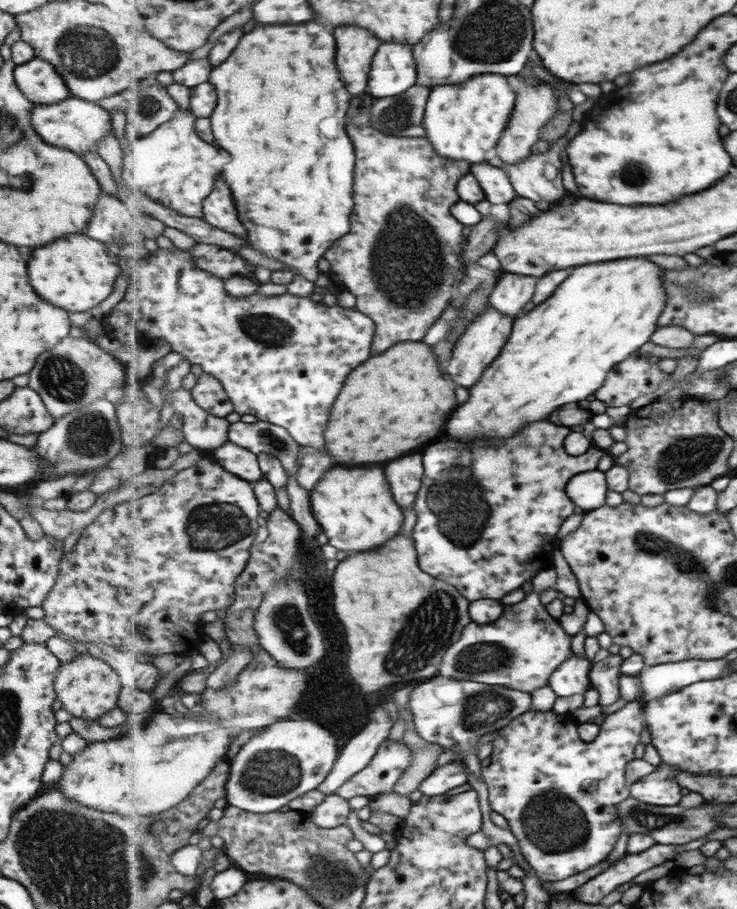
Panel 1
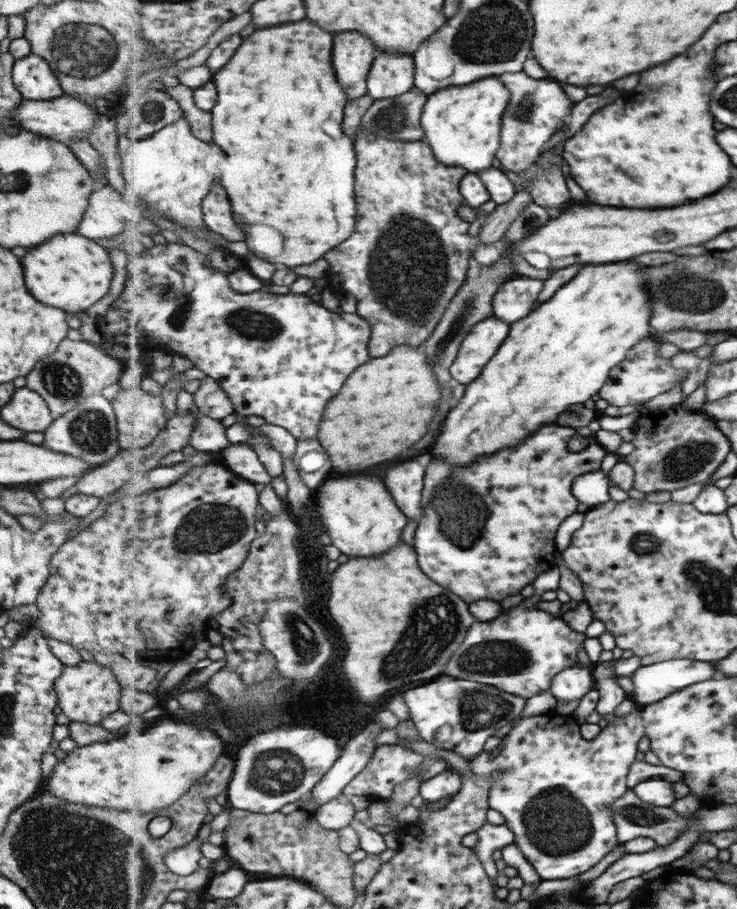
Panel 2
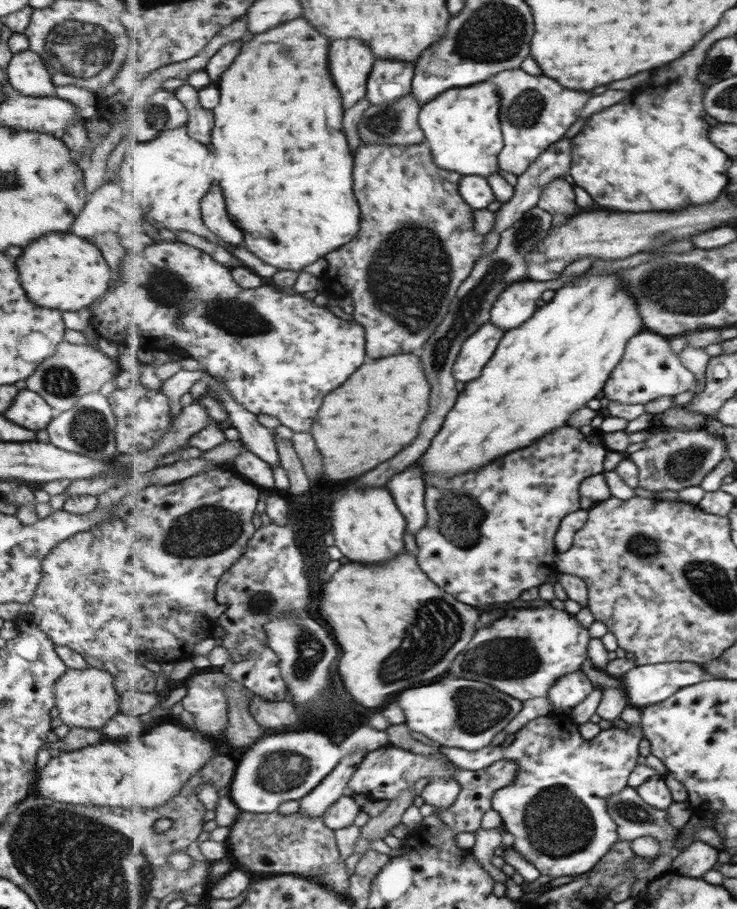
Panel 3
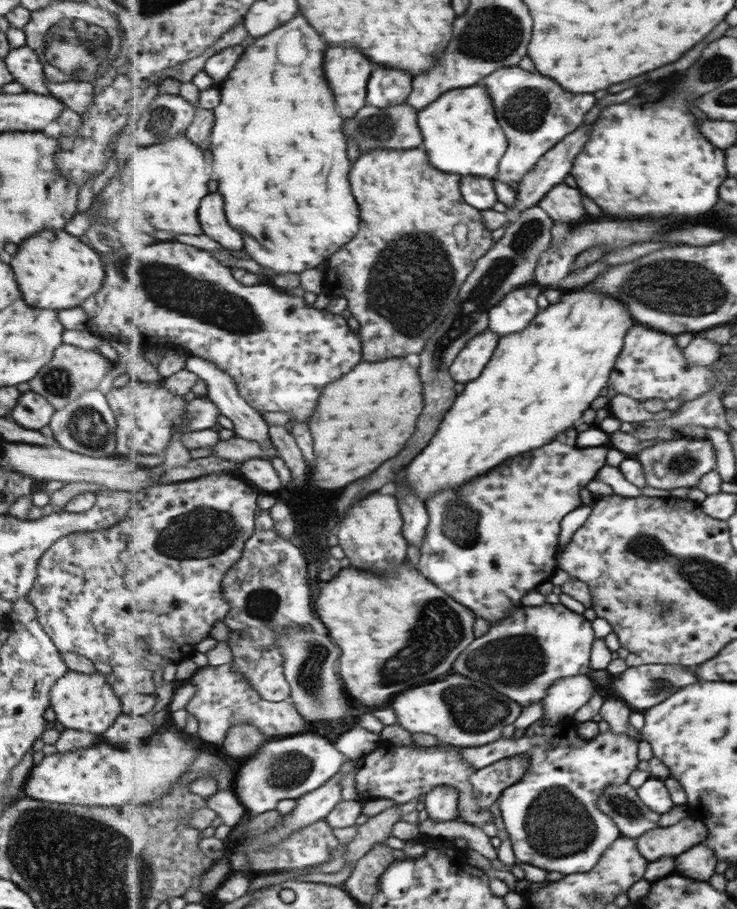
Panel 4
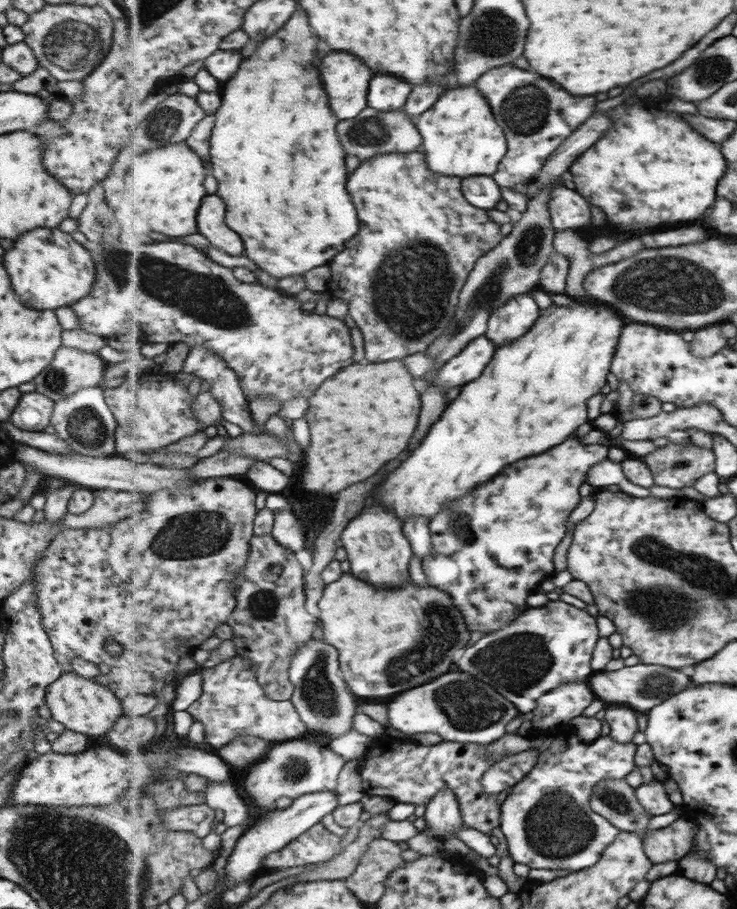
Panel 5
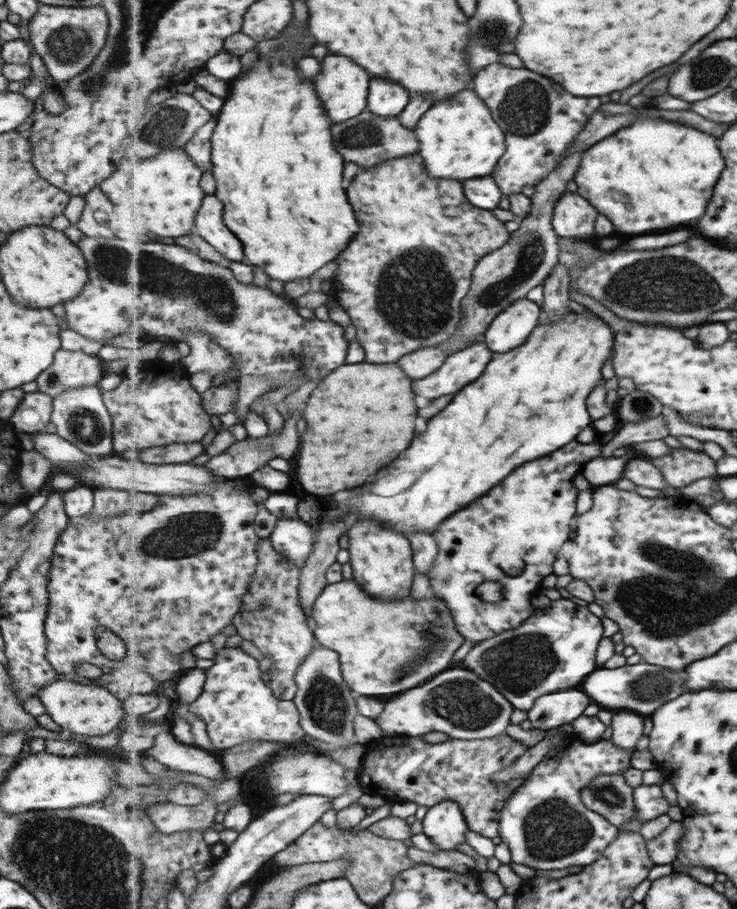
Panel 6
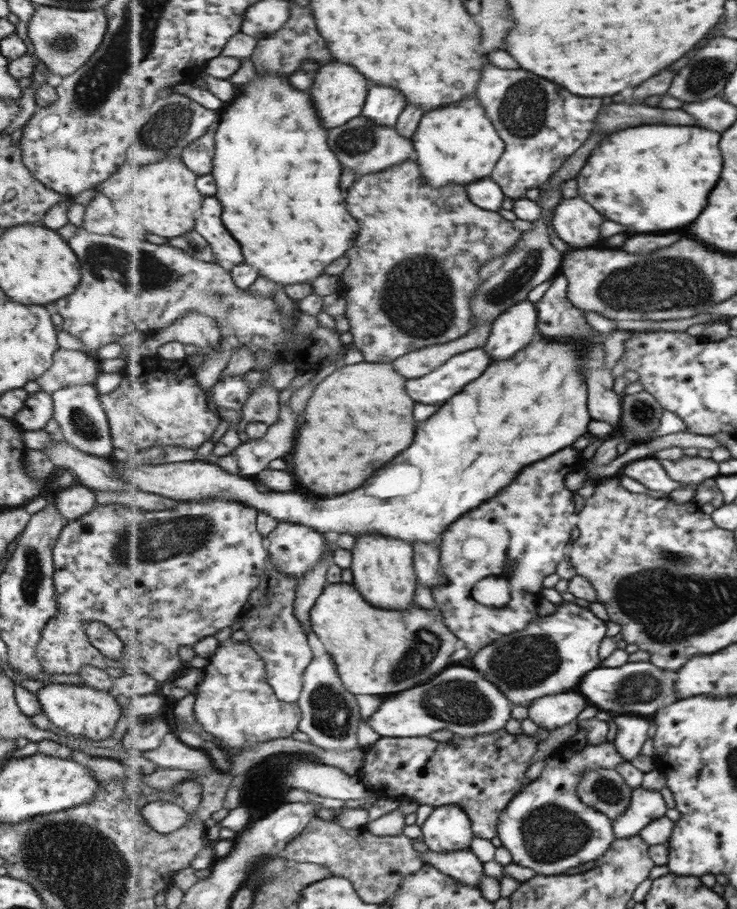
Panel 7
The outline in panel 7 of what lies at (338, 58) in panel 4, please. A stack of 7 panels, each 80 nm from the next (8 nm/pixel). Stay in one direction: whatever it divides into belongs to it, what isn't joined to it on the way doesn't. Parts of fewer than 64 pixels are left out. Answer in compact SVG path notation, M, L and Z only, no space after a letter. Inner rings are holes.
M335 60L331 64L319 67L312 78L313 88L310 87L307 92L313 94L313 100L317 102L318 114L328 131L329 128L344 126L352 118L364 114L364 106L369 94L369 80L355 66Z

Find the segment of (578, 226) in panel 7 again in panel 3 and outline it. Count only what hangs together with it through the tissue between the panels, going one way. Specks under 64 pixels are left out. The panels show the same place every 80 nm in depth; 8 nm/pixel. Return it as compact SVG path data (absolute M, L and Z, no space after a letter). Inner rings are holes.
M563 177L550 182L547 190L541 194L538 206L549 215L564 214L567 218L579 214L583 209L577 205L574 186Z

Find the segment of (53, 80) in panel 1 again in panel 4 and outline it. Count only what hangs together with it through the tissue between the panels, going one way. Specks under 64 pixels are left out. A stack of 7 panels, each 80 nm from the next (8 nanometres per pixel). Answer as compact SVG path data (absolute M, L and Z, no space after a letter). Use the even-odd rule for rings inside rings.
M27 46L10 48L3 62L7 72L12 76L12 81L18 82L24 90L33 94L47 94L48 88L44 83L45 72L34 50Z

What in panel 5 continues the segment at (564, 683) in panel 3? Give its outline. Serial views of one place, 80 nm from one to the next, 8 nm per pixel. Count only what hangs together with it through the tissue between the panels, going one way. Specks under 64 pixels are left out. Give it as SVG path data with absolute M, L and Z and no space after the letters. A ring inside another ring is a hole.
M588 681L573 682L553 689L540 698L537 708L533 710L533 730L569 725L596 698L596 692Z

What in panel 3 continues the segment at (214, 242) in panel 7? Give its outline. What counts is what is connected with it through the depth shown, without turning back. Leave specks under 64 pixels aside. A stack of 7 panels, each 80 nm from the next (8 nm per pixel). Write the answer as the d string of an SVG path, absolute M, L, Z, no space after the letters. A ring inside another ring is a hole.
M213 186L213 190L205 196L203 202L203 218L205 224L221 239L223 242L232 245L243 246L243 232L229 220L227 214L227 204L221 186Z

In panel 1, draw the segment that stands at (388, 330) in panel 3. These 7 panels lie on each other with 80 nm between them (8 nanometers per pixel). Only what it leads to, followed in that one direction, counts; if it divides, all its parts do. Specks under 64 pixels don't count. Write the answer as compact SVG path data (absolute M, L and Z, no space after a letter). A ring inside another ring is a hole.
M372 105L361 111L355 118L351 118L351 124L347 126L349 134L353 134L353 142L355 142L355 147L357 148L357 214L353 214L353 230L337 241L337 246L332 246L324 258L330 263L330 275L338 279L346 287L346 290L357 298L355 308L363 312L363 314L369 315L377 322L377 338L373 342L373 350L375 352L385 352L391 346L395 346L397 342L405 342L405 340L419 342L419 340L423 340L429 329L440 320L440 316L451 306L451 300L457 296L458 286L462 283L461 278L465 275L465 267L461 263L460 256L463 245L467 244L467 237L463 236L465 225L451 215L449 208L461 201L457 185L461 180L461 176L468 175L472 170L469 162L465 162L465 160L441 158L433 148L433 144L426 137L401 138L389 136L376 130L371 122Z

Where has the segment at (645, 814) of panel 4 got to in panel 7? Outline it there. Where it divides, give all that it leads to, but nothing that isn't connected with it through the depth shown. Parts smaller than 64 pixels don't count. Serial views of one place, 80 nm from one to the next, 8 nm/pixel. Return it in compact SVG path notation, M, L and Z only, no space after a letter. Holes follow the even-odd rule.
M592 768L584 774L578 795L615 821L629 808L634 791L618 769Z

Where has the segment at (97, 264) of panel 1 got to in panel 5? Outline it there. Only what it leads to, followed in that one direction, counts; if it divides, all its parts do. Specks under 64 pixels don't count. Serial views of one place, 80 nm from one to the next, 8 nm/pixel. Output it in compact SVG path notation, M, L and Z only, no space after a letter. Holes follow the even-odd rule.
M57 227L53 230L35 228L21 234L13 242L13 248L5 252L3 268L9 274L13 292L19 296L19 302L35 310L53 310L67 304L71 306L89 294L95 278L95 268L89 252L81 248L69 233L59 232Z

